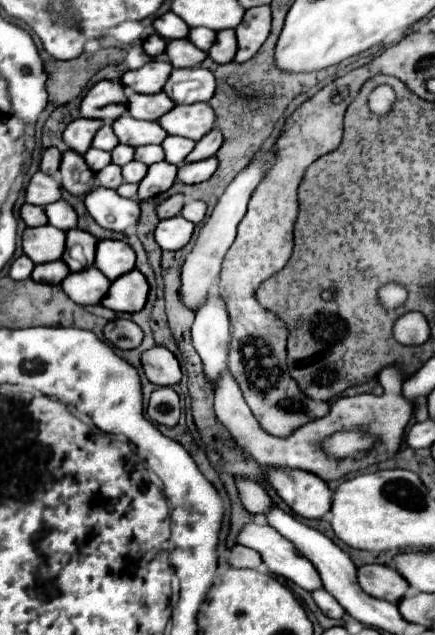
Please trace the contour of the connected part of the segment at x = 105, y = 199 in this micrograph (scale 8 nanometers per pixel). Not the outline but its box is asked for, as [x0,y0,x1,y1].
[83,186,141,232]

